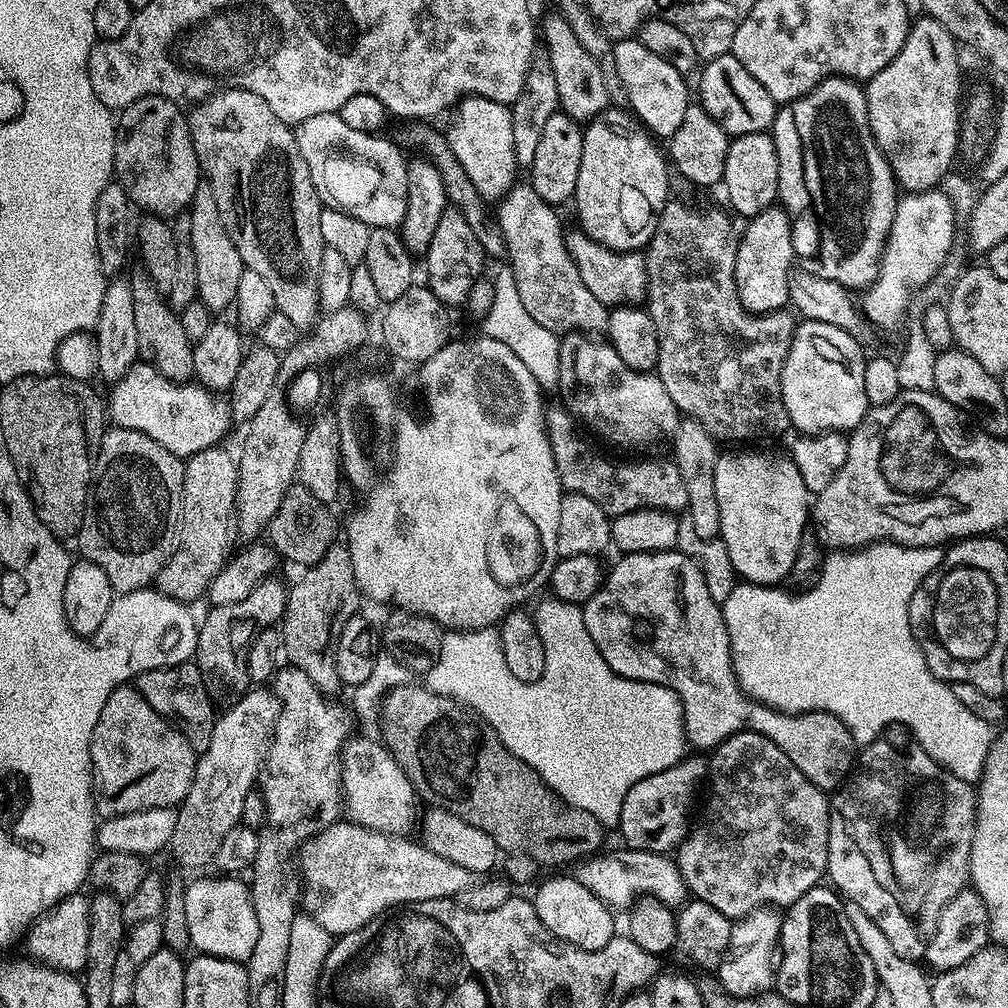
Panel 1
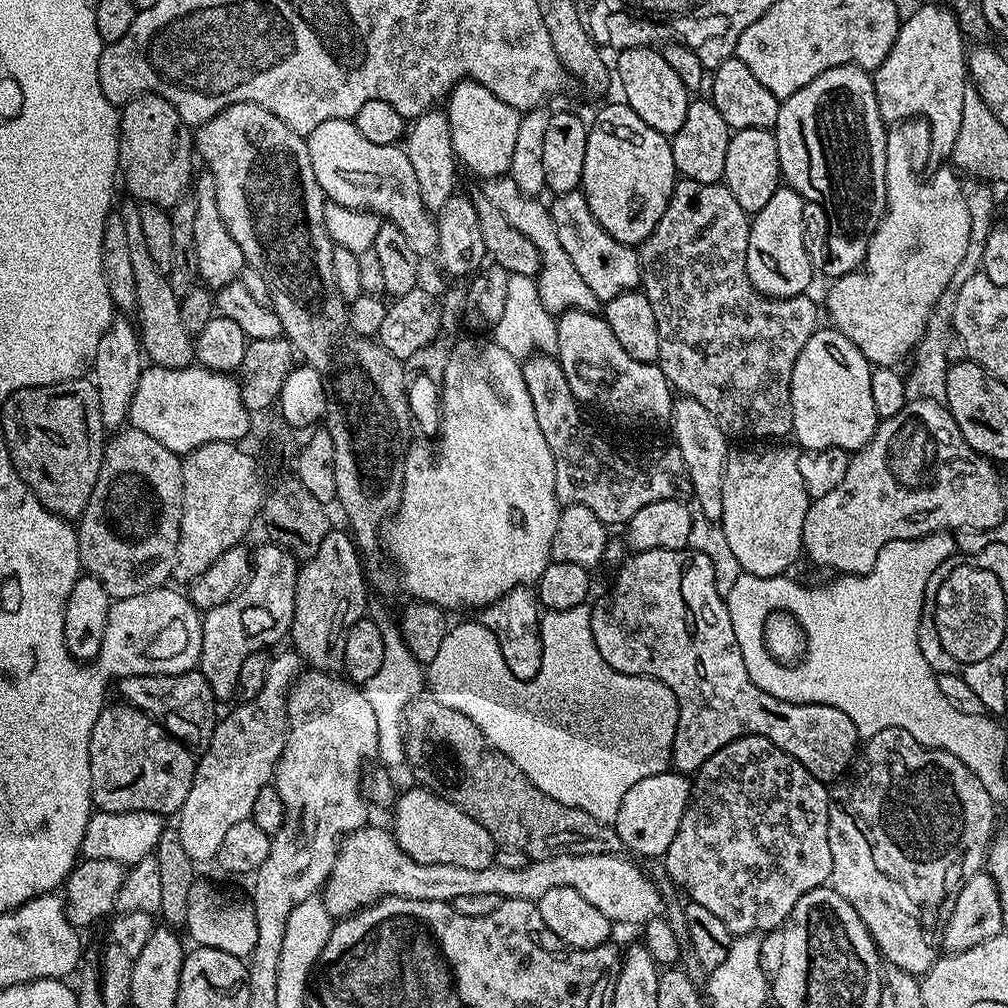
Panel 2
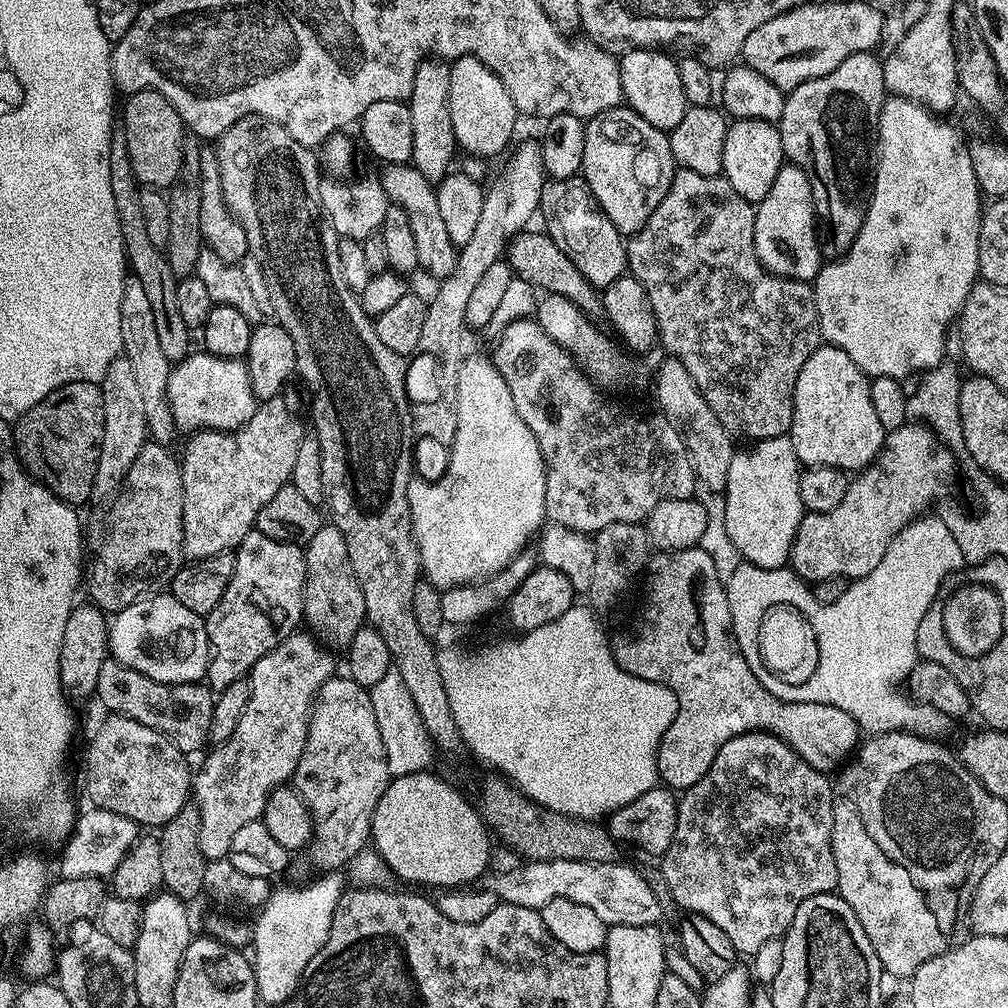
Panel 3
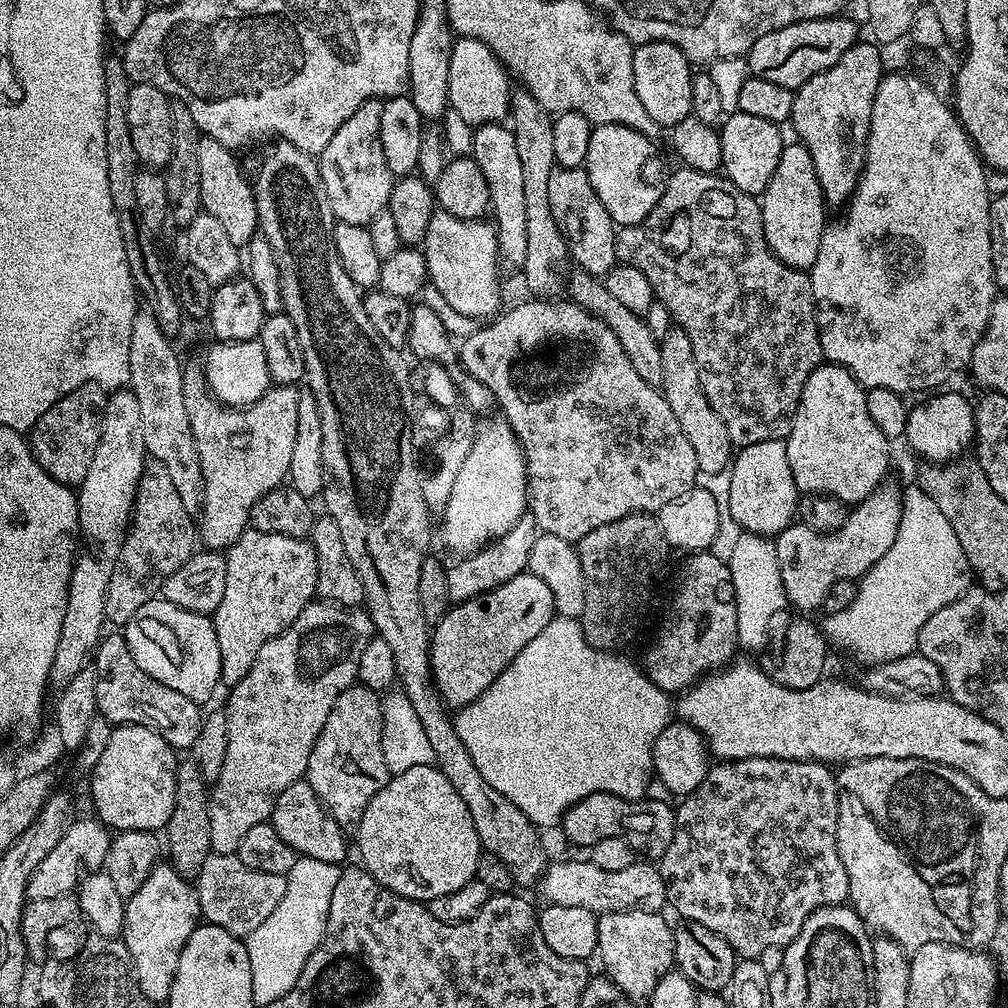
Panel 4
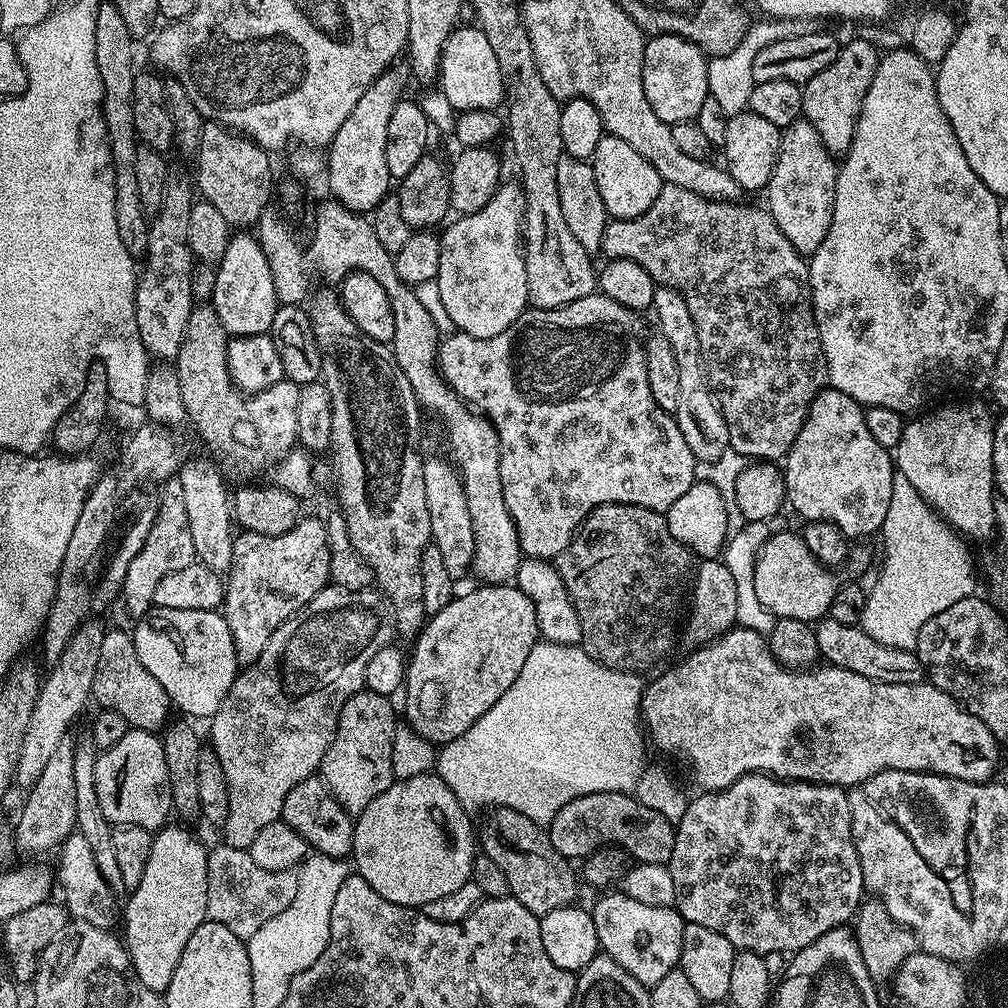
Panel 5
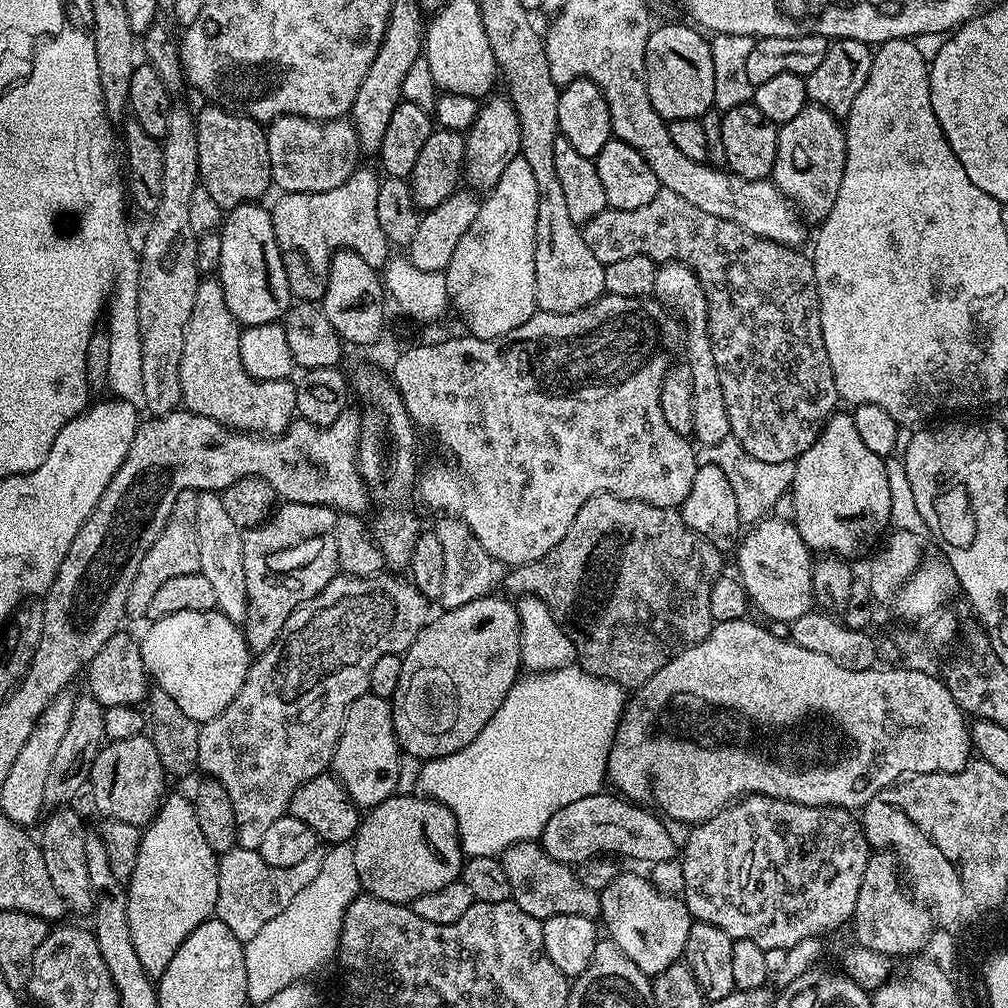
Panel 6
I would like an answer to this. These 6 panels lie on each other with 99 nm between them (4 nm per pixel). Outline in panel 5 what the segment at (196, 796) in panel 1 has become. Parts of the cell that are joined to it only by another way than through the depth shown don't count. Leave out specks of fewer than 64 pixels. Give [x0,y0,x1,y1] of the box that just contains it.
[210,586,393,849]

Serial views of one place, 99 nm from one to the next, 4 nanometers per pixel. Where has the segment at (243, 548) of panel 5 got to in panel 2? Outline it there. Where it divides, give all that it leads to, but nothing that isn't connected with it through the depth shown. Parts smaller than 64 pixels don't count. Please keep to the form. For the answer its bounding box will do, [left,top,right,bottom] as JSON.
[198,542,298,702]

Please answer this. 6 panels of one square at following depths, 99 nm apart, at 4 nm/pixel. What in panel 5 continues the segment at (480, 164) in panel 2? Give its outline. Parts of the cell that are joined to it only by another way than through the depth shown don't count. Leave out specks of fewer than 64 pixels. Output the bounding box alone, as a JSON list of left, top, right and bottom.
[438,26,504,113]

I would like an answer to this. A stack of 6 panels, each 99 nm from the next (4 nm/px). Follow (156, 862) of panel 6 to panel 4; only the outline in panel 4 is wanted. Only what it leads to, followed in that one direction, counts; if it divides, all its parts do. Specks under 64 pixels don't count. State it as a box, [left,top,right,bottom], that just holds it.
[122,862,201,1005]

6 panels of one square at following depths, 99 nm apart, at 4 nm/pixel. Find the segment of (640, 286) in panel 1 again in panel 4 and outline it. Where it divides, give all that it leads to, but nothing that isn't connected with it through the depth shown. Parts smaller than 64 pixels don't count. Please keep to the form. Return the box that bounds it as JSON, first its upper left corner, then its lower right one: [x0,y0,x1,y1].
[550,166,618,278]

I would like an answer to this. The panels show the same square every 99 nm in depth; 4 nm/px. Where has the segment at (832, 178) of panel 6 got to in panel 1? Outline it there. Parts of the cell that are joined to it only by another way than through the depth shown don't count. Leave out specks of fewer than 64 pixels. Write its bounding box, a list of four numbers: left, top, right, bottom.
[734,206,794,312]

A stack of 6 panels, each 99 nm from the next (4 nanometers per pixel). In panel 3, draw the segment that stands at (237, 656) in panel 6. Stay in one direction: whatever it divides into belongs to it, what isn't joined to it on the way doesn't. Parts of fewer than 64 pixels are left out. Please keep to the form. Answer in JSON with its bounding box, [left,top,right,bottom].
[110,594,208,684]

